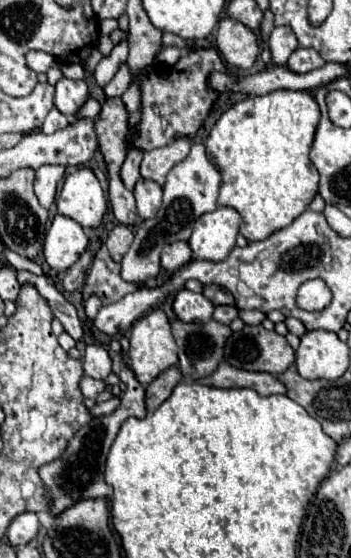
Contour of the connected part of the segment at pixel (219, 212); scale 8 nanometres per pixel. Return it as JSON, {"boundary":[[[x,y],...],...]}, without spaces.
{"boundary":[[[217,207],[195,221],[189,247],[195,259],[223,261],[235,247],[241,217],[231,207]]]}

